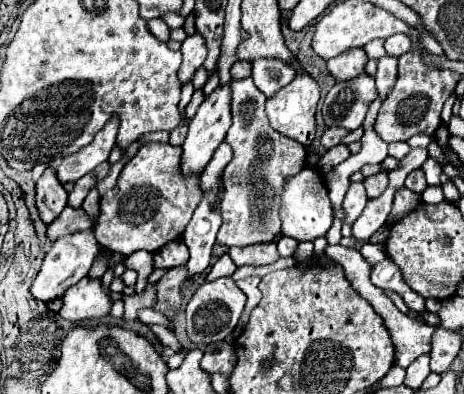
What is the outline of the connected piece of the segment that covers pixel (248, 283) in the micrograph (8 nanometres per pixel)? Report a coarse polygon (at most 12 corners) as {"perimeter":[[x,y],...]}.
{"perimeter":[[251,276],[236,281],[236,284],[248,298],[244,308],[244,316],[260,302],[258,288],[261,278]]}

